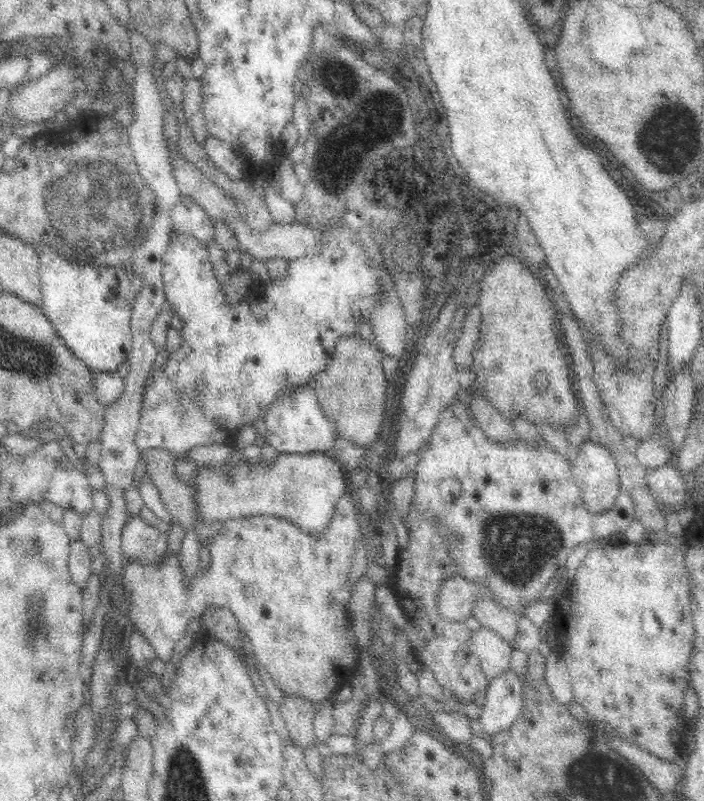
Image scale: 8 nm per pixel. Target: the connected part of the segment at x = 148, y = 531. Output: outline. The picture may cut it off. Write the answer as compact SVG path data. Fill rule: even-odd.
M130 515L121 533L121 552L125 558L154 562L167 552L166 534L150 526L140 516Z

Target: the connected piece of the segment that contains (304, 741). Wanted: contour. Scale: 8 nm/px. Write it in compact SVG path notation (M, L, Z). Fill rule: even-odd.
M282 692L282 700L276 704L277 712L280 713L290 740L294 741L300 748L304 749L312 740L315 740L314 727L314 704L299 694Z

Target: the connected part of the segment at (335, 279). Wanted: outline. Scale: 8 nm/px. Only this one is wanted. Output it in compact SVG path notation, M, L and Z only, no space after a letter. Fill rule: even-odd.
M338 228L338 230L334 230L334 232L324 232L323 248L325 249L321 253L317 255L306 255L305 257L301 256L291 261L289 274L281 281L269 285L255 281L246 299L236 304L236 306L232 306L226 305L221 283L218 282L212 271L208 251L200 247L200 245L196 243L194 237L176 235L170 239L171 241L163 256L163 287L165 288L167 305L170 305L170 308L173 308L173 310L175 310L174 312L184 321L182 330L183 342L180 347L169 354L167 360L163 362L163 367L157 370L154 369L150 375L148 384L146 384L145 391L143 392L141 416L134 438L134 445L136 445L136 449L138 449L140 454L142 451L148 449L167 448L172 453L173 459L178 461L181 458L182 452L186 452L186 450L190 450L190 448L194 448L194 446L204 444L226 444L228 438L230 438L232 434L236 434L240 426L244 426L244 424L251 425L256 418L260 416L264 417L264 412L268 410L268 406L274 402L274 398L276 398L284 388L291 388L294 390L296 386L304 386L312 380L314 374L322 372L322 370L330 364L330 358L332 358L336 340L340 340L342 336L351 336L356 333L355 325L358 315L362 314L366 322L368 322L370 310L372 310L372 306L374 306L374 302L376 302L376 292L380 290L380 287L378 287L380 286L380 281L378 281L380 273L370 265L370 261L366 259L362 247L354 241L354 234L352 234L350 230Z

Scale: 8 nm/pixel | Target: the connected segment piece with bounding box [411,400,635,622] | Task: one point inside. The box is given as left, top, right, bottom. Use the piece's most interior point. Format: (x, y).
(515, 557)

